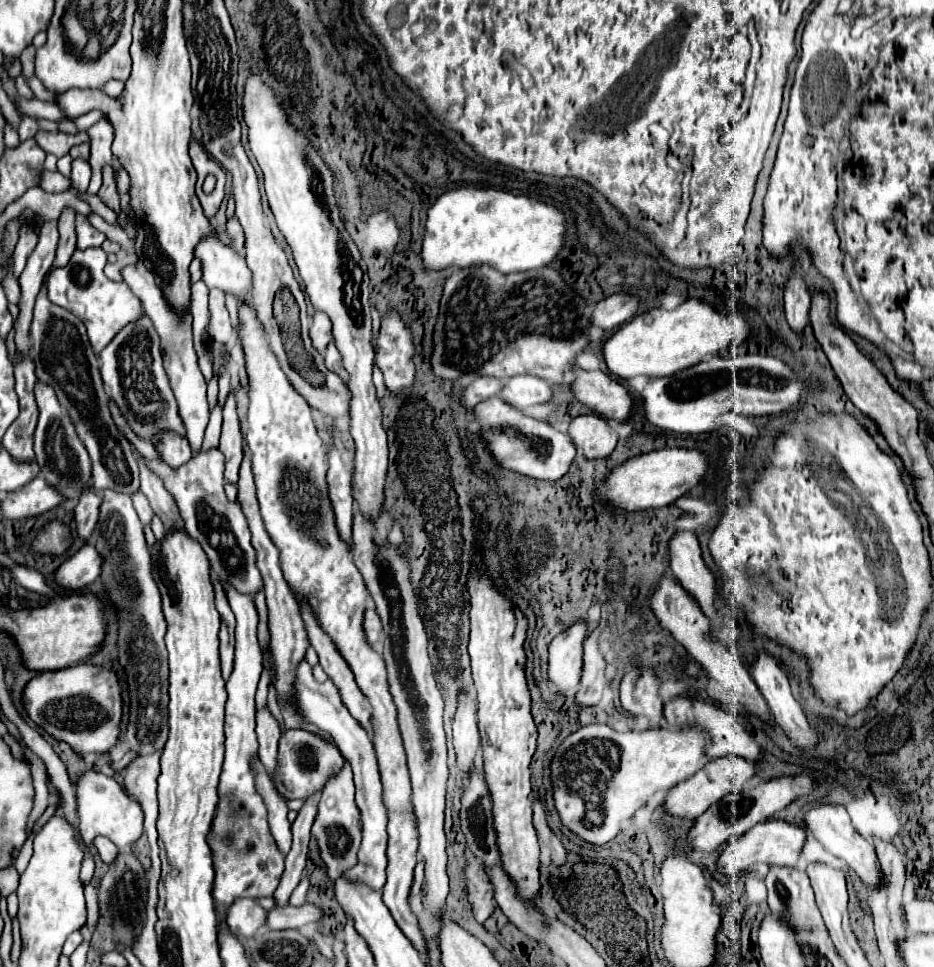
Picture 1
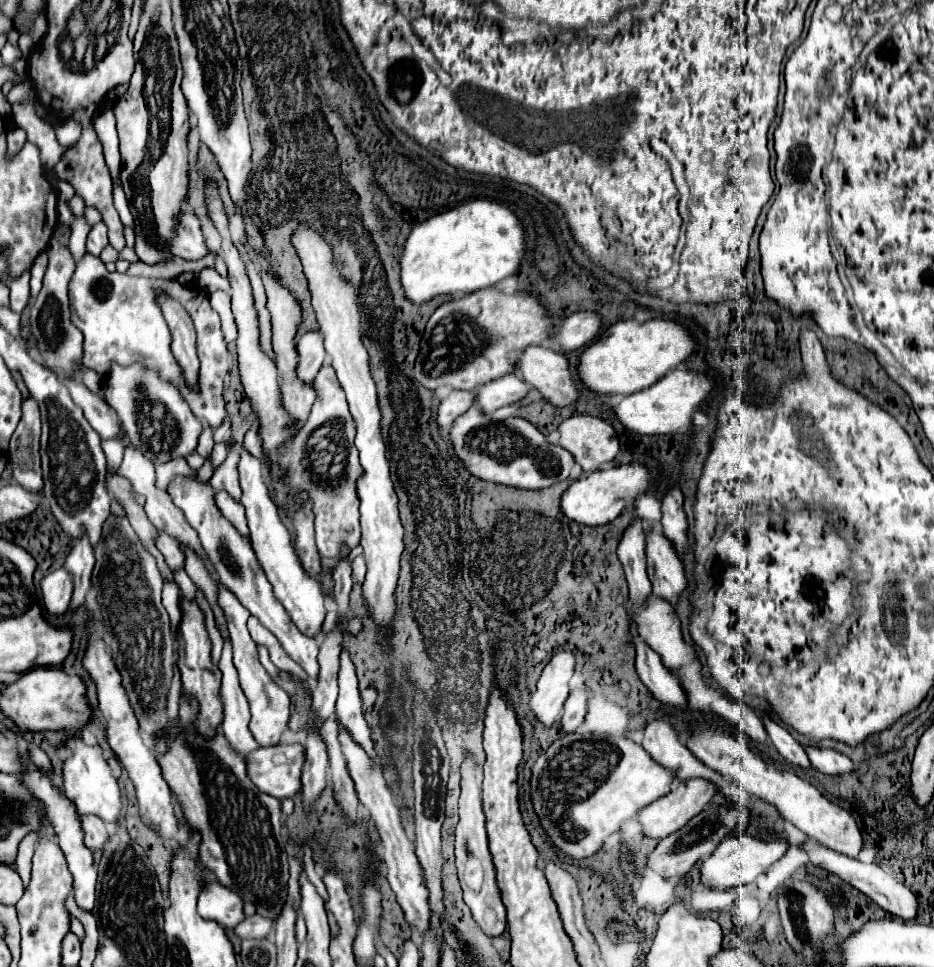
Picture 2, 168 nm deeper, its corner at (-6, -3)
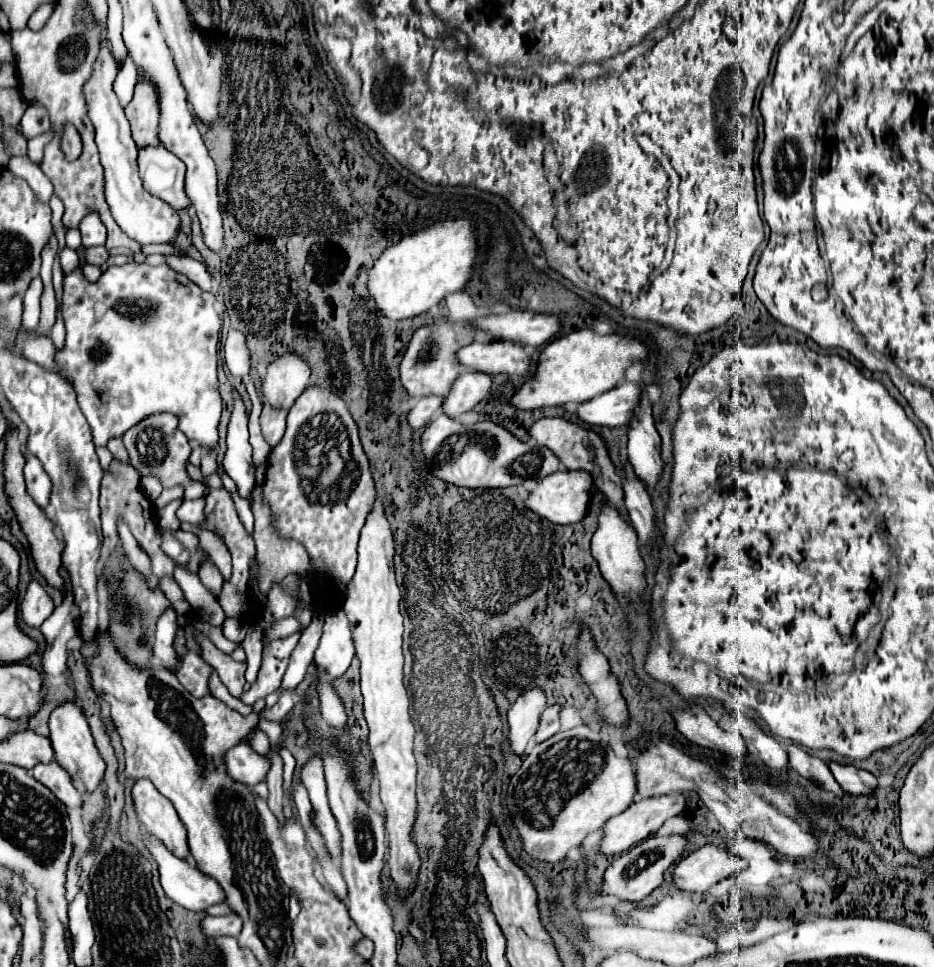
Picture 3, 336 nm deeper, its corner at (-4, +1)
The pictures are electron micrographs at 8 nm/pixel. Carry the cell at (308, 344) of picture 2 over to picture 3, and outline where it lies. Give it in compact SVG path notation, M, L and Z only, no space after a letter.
M284 354L284 358L268 366L262 380L262 402L276 410L286 410L306 390L308 380L310 368L306 368L304 360L294 358L294 354Z

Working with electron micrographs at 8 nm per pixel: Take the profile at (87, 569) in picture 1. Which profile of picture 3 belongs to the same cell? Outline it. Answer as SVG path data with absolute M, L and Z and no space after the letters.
M32 580L28 584L28 590L20 602L20 620L32 628L40 628L42 622L52 614L54 610L54 604L52 604L52 598L48 596L48 592L44 592L44 588Z

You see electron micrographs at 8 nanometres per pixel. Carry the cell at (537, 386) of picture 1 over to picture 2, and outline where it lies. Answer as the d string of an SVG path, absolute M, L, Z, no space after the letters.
M508 374L506 378L500 378L496 382L484 384L484 388L480 386L478 394L476 394L478 396L476 404L486 414L490 414L490 412L496 412L502 406L516 404L516 402L524 400L530 390L532 390L532 386L528 382L524 382L516 374Z

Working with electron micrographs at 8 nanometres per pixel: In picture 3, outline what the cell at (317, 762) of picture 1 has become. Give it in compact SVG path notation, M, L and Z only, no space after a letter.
M238 744L230 748L224 754L222 762L230 778L234 778L236 782L248 784L248 786L262 782L270 770L270 758L256 754L248 744Z

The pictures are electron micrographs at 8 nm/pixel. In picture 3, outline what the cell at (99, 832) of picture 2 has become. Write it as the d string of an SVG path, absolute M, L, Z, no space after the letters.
M54 760L50 764L38 764L32 768L32 776L50 788L58 800L62 800L68 808L78 808L82 804L80 792L72 786L68 772Z

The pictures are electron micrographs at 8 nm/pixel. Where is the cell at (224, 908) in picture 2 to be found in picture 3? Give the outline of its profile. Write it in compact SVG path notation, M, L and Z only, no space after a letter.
M148 834L142 836L142 842L144 846L148 848L148 852L152 854L152 858L156 860L158 864L158 874L160 874L160 886L164 890L164 894L180 904L182 908L188 908L188 910L206 910L208 906L212 904L218 904L218 902L224 902L224 894L222 894L222 888L212 880L212 878L206 878L198 868L194 868L192 864L176 858L170 850L166 850L166 846L160 842L160 840L154 840L150 838Z

